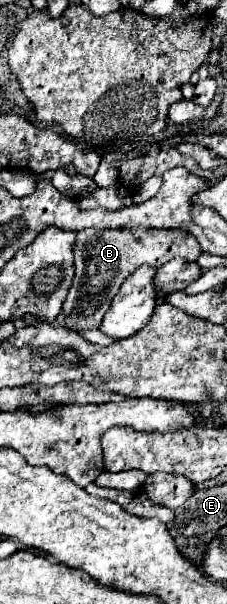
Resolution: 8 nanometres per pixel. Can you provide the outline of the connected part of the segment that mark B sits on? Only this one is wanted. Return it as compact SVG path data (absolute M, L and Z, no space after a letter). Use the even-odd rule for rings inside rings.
M85 228L75 240L75 278L69 288L67 300L63 302L63 314L69 330L99 328L113 296L129 274L141 266L159 268L173 258L185 258L195 262L201 254L201 246L191 234L155 230L155 228ZM147 230L151 230L147 234Z

